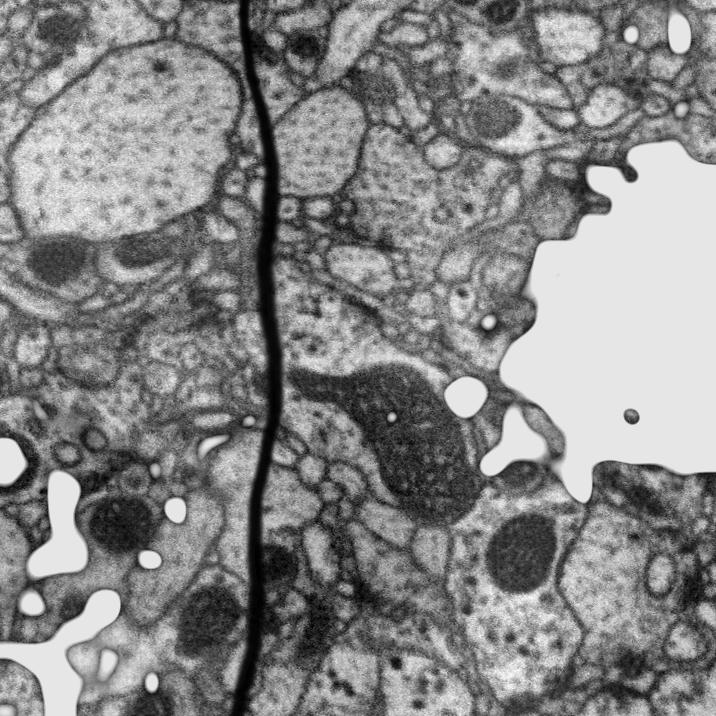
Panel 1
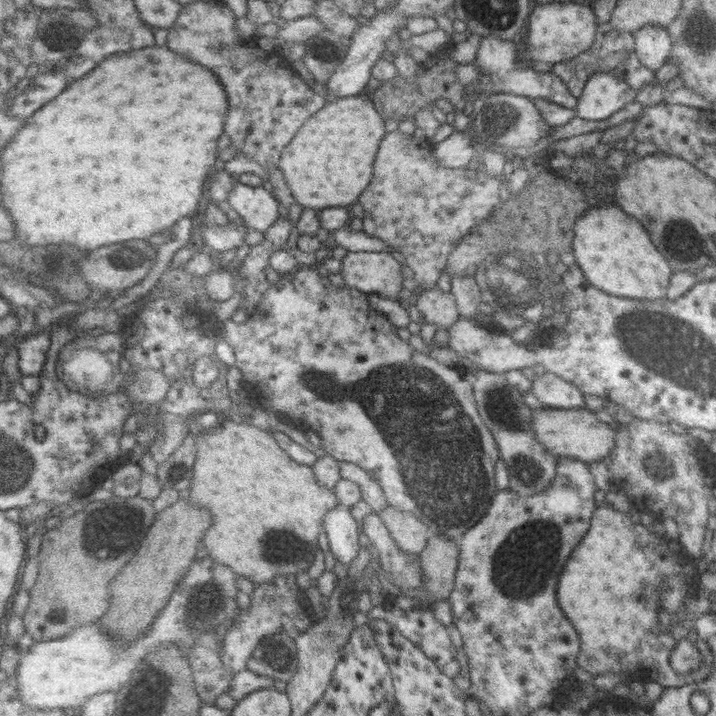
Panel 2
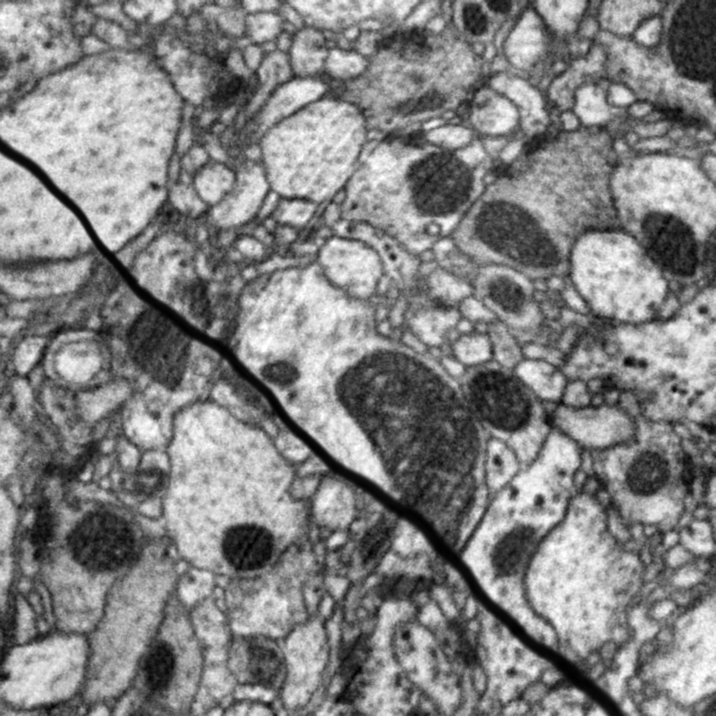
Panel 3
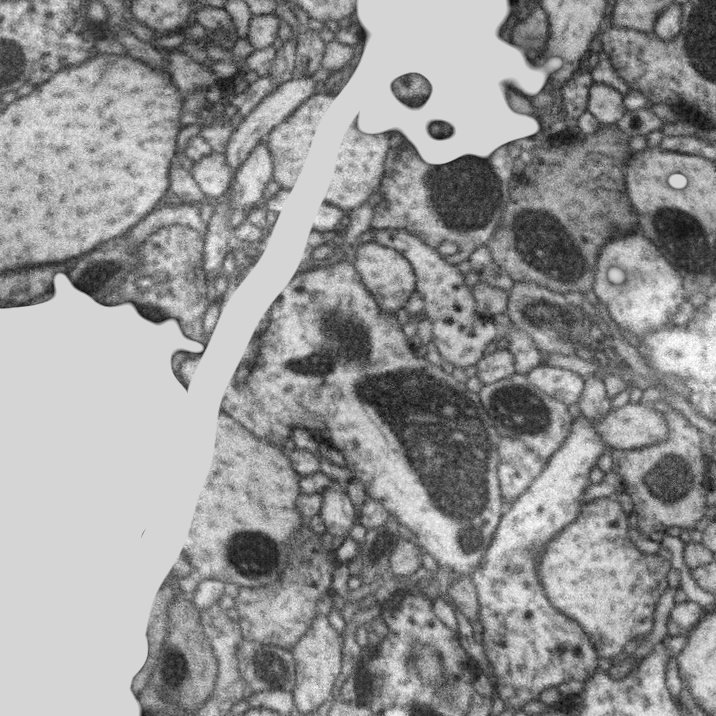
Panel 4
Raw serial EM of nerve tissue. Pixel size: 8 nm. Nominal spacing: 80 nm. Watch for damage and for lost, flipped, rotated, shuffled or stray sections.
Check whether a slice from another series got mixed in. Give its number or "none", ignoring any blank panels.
none

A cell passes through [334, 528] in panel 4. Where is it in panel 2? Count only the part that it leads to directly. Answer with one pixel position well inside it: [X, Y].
[341, 529]

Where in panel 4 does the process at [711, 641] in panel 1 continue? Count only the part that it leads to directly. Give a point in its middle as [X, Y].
[591, 573]

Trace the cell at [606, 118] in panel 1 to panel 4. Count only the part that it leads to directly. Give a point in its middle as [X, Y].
[607, 105]

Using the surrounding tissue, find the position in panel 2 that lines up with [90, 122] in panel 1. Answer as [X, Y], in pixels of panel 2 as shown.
[89, 125]

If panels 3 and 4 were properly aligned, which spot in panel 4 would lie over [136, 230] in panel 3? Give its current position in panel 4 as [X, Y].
[140, 219]

